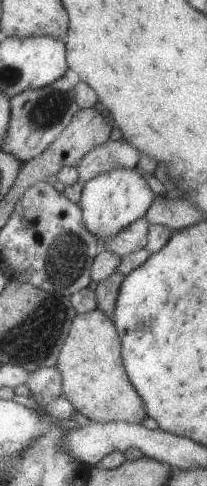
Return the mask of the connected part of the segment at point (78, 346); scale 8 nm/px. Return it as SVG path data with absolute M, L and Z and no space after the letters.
M94 309L76 314L55 366L61 373L62 397L91 422L140 424L147 416L140 396L128 381L116 328L104 312Z

